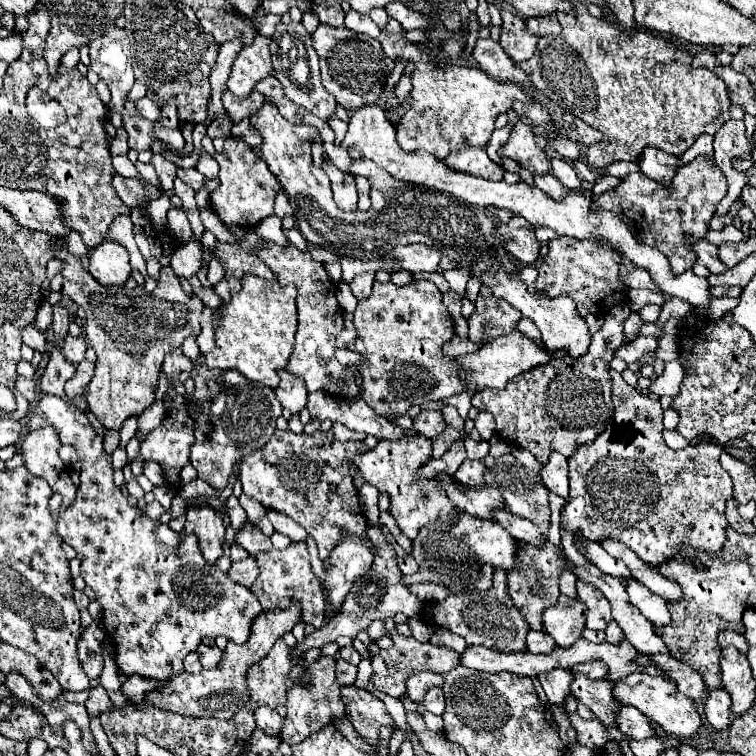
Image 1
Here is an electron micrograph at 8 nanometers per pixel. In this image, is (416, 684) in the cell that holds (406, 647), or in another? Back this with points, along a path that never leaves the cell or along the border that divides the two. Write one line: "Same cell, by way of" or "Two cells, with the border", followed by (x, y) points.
Two cells, with the border (406, 695), (406, 687), (404, 686), (405, 681), (415, 673), (432, 671), (432, 673), (437, 673), (438, 675), (442, 675), (444, 677)

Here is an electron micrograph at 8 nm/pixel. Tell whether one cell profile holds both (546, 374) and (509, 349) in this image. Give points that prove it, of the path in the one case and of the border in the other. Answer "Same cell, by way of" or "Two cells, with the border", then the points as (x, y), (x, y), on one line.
Two cells, with the border (500, 391), (507, 386), (510, 380), (514, 380), (516, 376), (529, 371), (529, 369), (538, 368), (539, 365), (550, 364), (552, 359)

